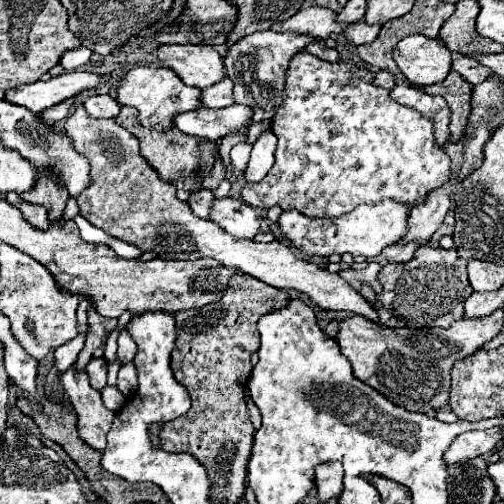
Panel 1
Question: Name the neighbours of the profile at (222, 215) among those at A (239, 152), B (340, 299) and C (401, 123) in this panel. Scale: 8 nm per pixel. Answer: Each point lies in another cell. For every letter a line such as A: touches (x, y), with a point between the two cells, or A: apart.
A: apart
B: touches (230, 233)
C: touches (248, 203)

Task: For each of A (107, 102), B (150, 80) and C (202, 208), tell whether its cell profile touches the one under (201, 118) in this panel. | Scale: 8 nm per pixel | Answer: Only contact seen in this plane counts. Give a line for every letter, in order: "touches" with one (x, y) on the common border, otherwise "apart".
A: apart
B: touches (183, 113)
C: apart

